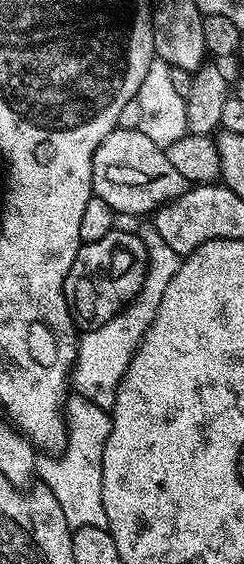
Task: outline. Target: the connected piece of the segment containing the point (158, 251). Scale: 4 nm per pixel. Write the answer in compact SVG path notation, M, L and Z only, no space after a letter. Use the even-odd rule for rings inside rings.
M153 227L141 230L140 236L146 244L146 284L143 285L141 294L128 307L123 308L122 312L108 319L108 323L87 329L79 336L78 354L72 370L72 389L82 397L71 396L68 401L66 448L57 455L46 455L48 457L43 461L41 458L36 465L37 476L42 476L39 477L41 484L48 486L52 495L56 495L56 503L60 503L60 511L64 511L64 519L68 519L71 530L80 527L106 528L102 498L102 456L110 434L111 414L107 411L113 410L114 395L122 382L122 376L160 307L161 288L167 285L170 274L176 272L180 264L178 253L168 247L161 233Z

